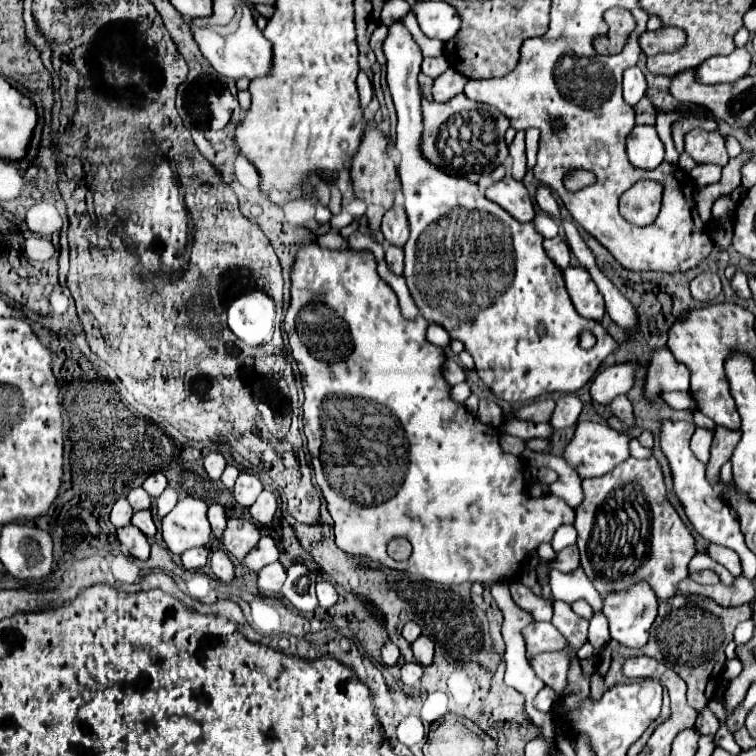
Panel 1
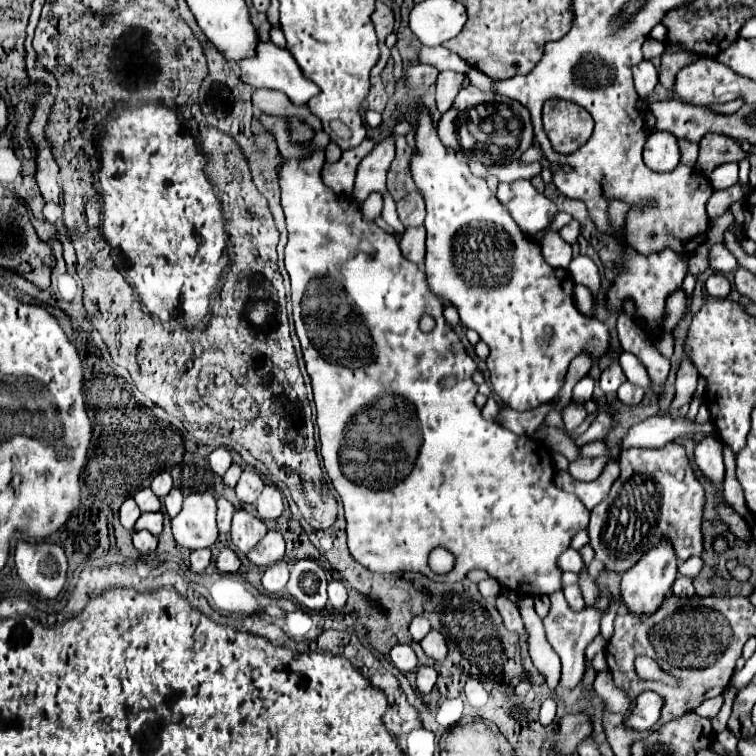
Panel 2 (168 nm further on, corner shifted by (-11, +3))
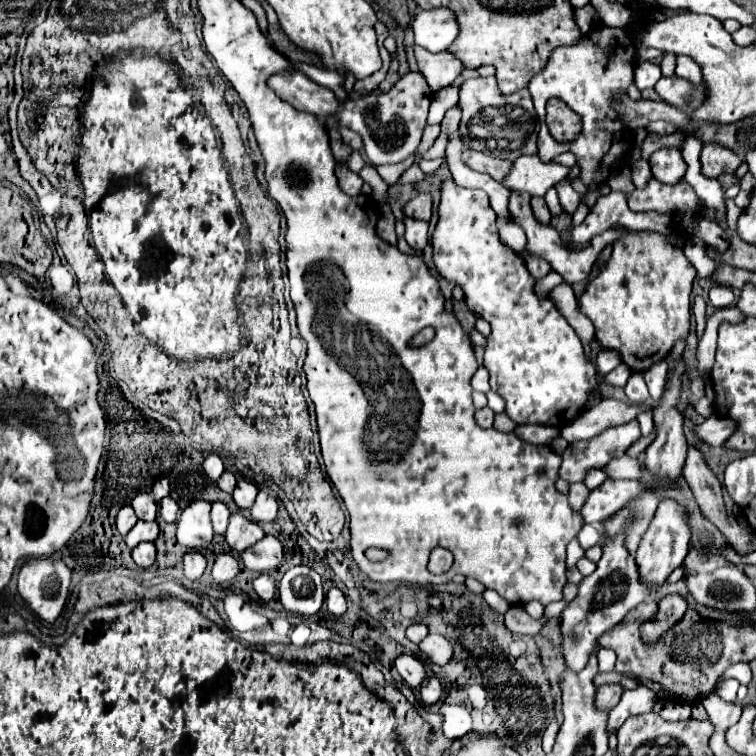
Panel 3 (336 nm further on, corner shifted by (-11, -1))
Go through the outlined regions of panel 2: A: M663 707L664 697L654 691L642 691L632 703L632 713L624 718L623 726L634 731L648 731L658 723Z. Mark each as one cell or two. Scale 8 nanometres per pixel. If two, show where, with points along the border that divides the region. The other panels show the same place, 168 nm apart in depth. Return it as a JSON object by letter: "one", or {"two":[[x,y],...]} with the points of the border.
{"A":"one"}

